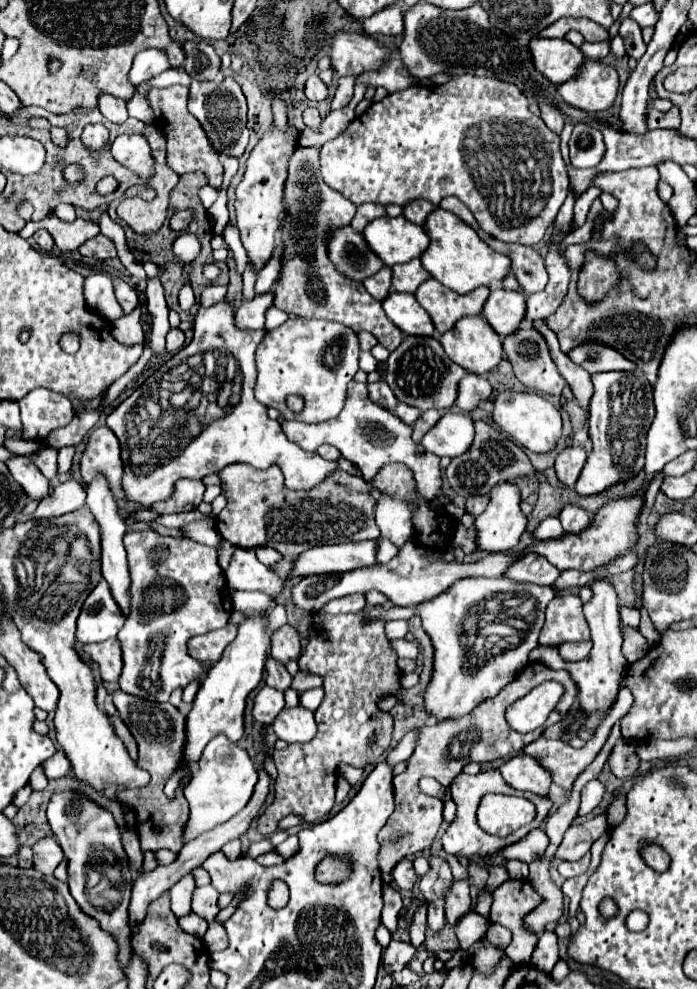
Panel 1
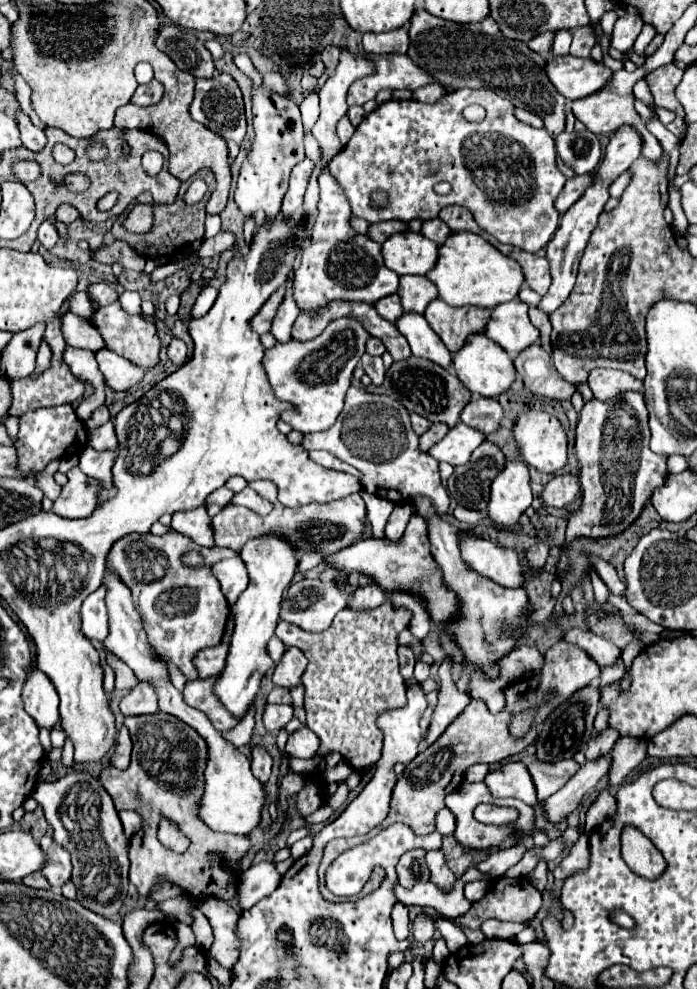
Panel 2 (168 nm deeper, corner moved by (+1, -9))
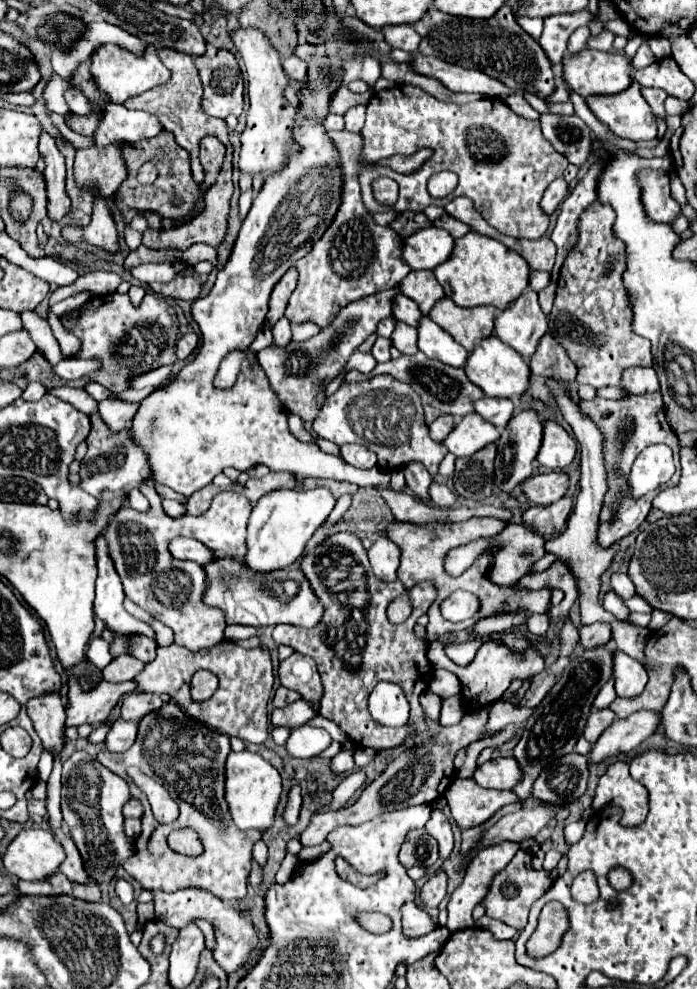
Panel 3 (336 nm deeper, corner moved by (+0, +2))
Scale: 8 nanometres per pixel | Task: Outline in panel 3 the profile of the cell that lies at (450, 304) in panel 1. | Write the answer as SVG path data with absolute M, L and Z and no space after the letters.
M443 298L429 312L429 318L449 332L467 352L473 352L475 346L493 334L497 310L493 306L477 306L477 310L461 310L453 300Z

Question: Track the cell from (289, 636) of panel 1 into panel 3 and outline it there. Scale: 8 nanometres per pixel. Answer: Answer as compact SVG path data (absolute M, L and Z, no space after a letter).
M291 654L287 660L281 662L279 666L279 680L285 688L295 690L305 702L319 704L323 696L323 686L319 680L317 666L313 658L301 656L301 654Z

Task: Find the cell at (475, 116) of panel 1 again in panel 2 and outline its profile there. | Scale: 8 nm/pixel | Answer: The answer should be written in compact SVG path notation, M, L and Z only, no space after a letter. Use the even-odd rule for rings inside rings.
M458 89L458 91L446 93L446 95L444 95L440 101L436 101L436 103L420 103L420 101L412 101L412 99L410 99L410 101L386 101L386 103L382 103L380 107L376 107L370 115L364 117L364 121L356 127L356 131L354 131L352 139L348 141L348 145L328 163L328 171L330 171L330 175L336 179L336 183L338 183L340 189L344 191L344 195L348 197L348 203L350 203L350 207L352 207L352 213L354 213L356 217L366 219L368 223L386 221L386 219L400 219L400 221L410 221L410 219L434 219L434 217L438 217L438 213L440 213L442 207L446 207L446 205L462 205L462 207L470 209L470 213L474 215L476 223L478 223L488 235L496 237L500 243L508 243L508 245L520 247L520 249L524 249L524 251L528 251L528 253L538 253L538 251L552 239L552 235L554 235L554 231L556 231L556 227L558 227L558 217L560 217L560 213L558 213L558 209L554 207L554 201L556 201L558 193L562 191L562 187L564 187L564 183L566 183L566 177L564 177L564 175L558 171L558 167L556 167L554 139L548 135L548 131L546 131L546 129L534 129L534 127L530 127L530 125L518 121L516 115L514 115L514 109L516 109L516 107L512 105L512 101L508 101L508 99L500 97L500 95L496 95L496 93L490 91L490 89ZM470 103L478 103L478 105L482 105L482 107L486 109L486 119L484 119L482 123L468 123L468 121L462 117L462 109L464 109L466 105L470 105ZM476 159L492 159L492 161L490 161L490 163L476 165ZM440 181L452 183L452 193L450 193L450 195L442 197L442 195L436 195L436 193L434 193L434 185L440 183ZM376 189L388 193L388 201L386 201L386 205L382 205L382 207L376 207L376 205L370 201L370 195L372 195Z

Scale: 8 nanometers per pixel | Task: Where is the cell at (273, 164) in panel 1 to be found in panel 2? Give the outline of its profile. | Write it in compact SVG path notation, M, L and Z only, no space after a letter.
M264 85L252 89L252 115L254 115L254 145L248 153L234 193L236 205L246 219L256 219L264 229L270 229L280 215L280 205L288 189L288 177L292 167L304 159L304 137L298 105L282 97Z

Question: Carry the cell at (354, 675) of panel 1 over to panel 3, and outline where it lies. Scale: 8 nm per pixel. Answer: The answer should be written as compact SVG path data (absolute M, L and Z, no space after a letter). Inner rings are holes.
M335 532L327 536L313 552L307 552L301 558L301 572L305 578L313 580L311 588L323 604L325 614L313 628L279 624L273 630L273 640L277 644L291 646L299 654L311 656L317 662L325 690L319 714L337 722L359 748L369 746L375 750L391 750L401 746L409 738L409 722L401 728L381 726L371 718L367 710L367 698L381 680L397 682L405 690L409 704L419 702L419 694L427 690L433 666L427 660L427 642L415 635L413 626L417 624L419 616L425 614L435 602L437 588L429 580L415 584L413 590L409 590L413 602L411 618L405 624L391 624L385 616L385 610L393 598L405 592L405 586L399 580L383 582L375 578L365 546L351 532ZM333 584L345 586L343 602L339 600L339 594L331 590Z

